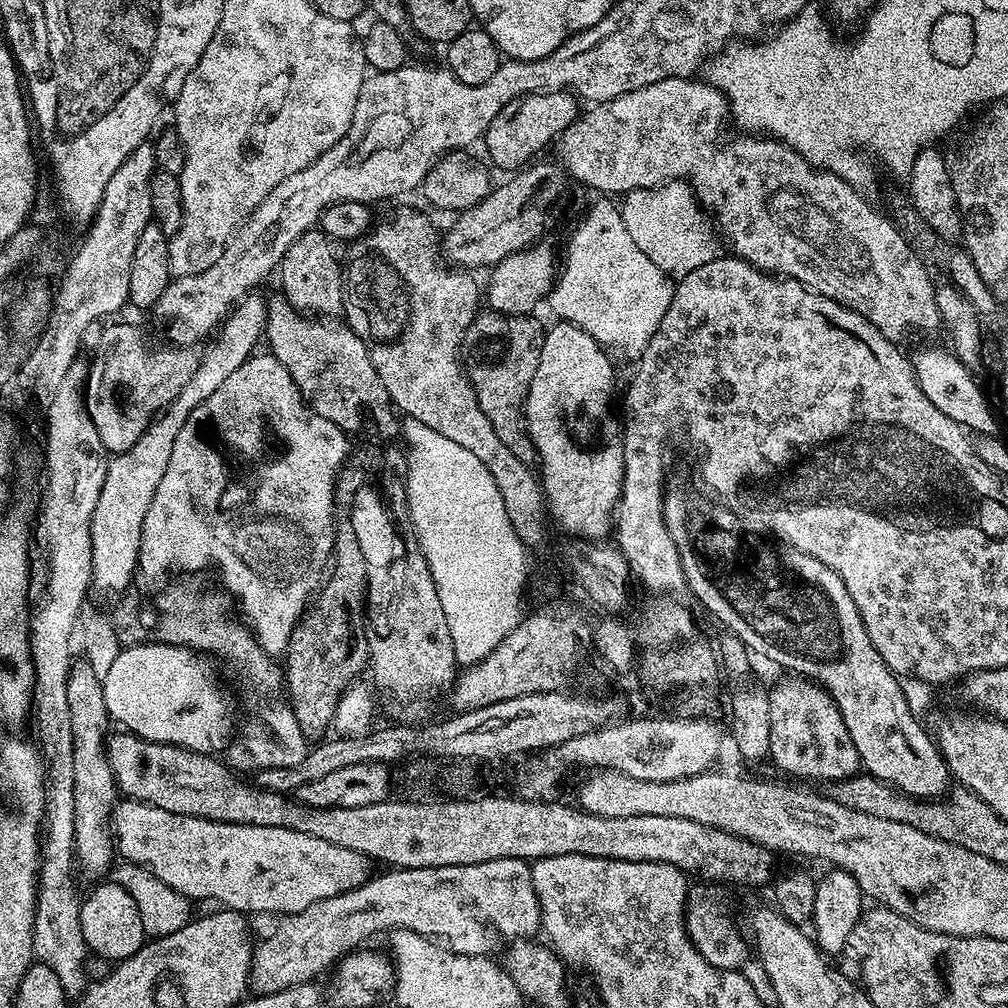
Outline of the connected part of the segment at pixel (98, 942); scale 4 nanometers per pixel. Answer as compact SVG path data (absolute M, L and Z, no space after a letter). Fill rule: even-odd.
M108 878L93 884L96 885L93 886L92 893L85 895L80 905L82 938L89 953L113 962L130 958L146 943L142 914L139 913L134 898L115 879ZM104 882L105 884L100 884Z

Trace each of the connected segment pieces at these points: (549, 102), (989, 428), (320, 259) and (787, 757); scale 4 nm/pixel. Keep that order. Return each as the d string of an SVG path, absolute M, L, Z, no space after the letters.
M565 90L563 92L546 92L538 96L521 96L512 100L502 110L498 118L490 122L487 132L482 137L482 144L488 147L488 156L500 168L520 170L525 167L544 147L551 145L562 130L569 128L581 115L582 108L577 97Z
M947 347L924 348L917 356L911 357L912 368L916 371L918 386L922 386L922 394L934 402L937 410L942 410L946 418L954 418L969 433L976 436L996 436L999 433L1000 424L988 405L982 389L976 385L973 369L965 367L964 363L953 356Z
M313 230L302 234L294 246L286 250L280 260L278 277L284 287L283 299L287 300L297 312L311 314L316 318L336 318L345 311L346 293L344 291L344 272L342 264L336 261L333 241L323 232Z
M792 678L785 688L767 693L770 706L771 762L792 776L805 776L808 780L839 782L855 776L862 765L854 742L850 742L850 730L832 700L819 684L807 678Z

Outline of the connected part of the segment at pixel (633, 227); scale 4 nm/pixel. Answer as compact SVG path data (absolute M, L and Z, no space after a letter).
M673 182L661 184L659 188L639 188L627 193L623 200L622 211L626 229L630 230L635 245L658 266L658 269L668 273L672 278L690 274L690 270L698 270L698 266L706 266L706 262L716 259L718 249L716 249L717 237L714 235L713 221L706 215L705 209L696 199L695 192L687 183Z

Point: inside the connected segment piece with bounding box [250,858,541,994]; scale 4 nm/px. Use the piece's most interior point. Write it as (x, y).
(465, 907)

